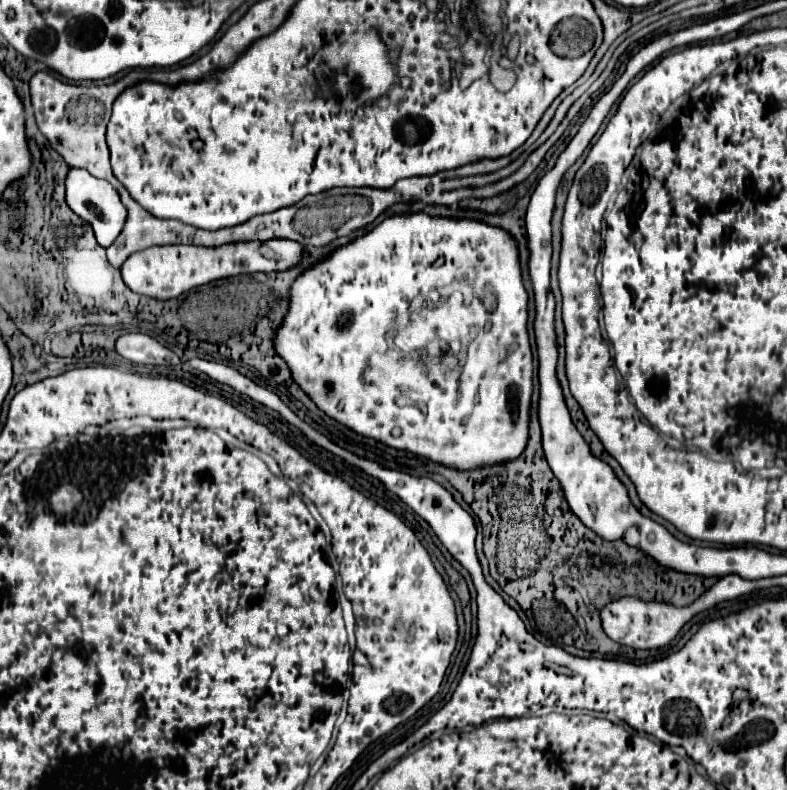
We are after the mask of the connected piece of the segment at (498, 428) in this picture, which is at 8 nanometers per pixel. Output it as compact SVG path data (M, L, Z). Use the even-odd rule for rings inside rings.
M425 212L393 214L367 234L353 238L317 260L291 282L287 312L273 330L271 342L275 354L289 366L293 382L335 422L357 434L375 438L389 448L417 454L451 470L471 472L507 464L527 448L533 396L533 352L527 332L527 306L529 294L521 276L519 244L511 232L475 218L431 216ZM465 286L473 290L473 298L465 298ZM447 288L451 288L447 306L451 308L449 328L453 328L453 346L435 356L411 356L389 362L381 370L381 404L369 400L365 396L365 360L369 360L369 348L373 348L377 336L369 328L369 316L361 316L361 308L381 308L381 336L385 332L395 336L395 328L409 316L409 306L415 298L429 300L431 292Z

